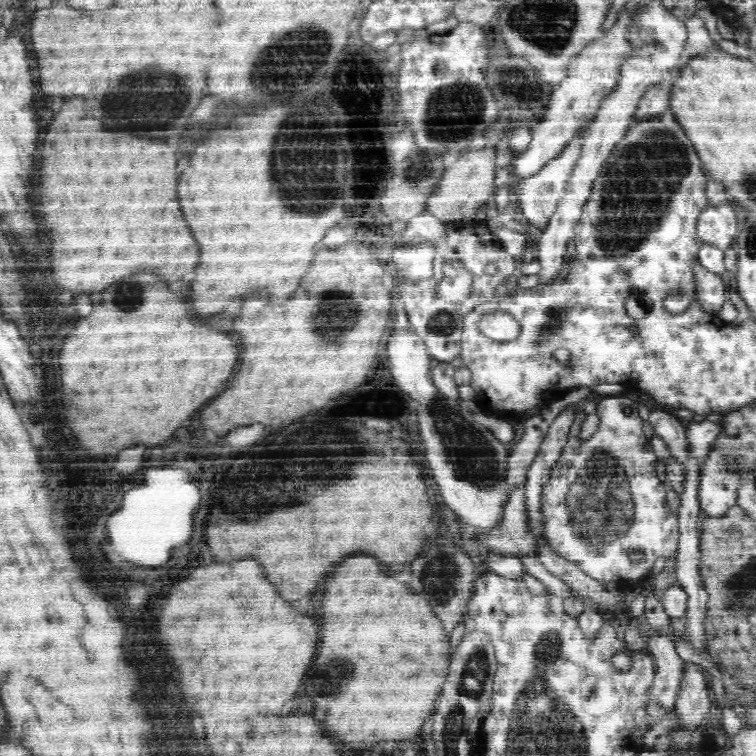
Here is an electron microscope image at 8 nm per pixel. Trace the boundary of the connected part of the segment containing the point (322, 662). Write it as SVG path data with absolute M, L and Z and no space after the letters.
M360 554L334 574L328 582L326 602L324 602L324 628L322 628L322 644L318 656L306 674L308 694L318 704L316 716L328 722L330 730L342 740L408 740L426 724L436 710L436 700L442 694L442 686L450 674L450 656L452 642L444 622L434 614L430 602L412 592L412 584L400 582L388 572L380 560L372 554Z

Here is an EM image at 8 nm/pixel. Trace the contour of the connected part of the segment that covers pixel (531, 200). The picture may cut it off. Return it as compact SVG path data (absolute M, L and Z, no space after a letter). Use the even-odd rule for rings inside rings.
M581 139L574 140L573 143L568 144L560 156L555 156L552 160L547 161L548 164L544 168L540 168L534 176L530 176L526 179L517 180L519 185L515 196L520 198L522 202L522 210L526 214L526 218L530 220L530 224L534 224L536 228L540 230L546 230L548 226L548 220L552 218L560 198L562 198L564 187L566 186L566 180L570 176L570 171L574 166L575 160L579 157Z

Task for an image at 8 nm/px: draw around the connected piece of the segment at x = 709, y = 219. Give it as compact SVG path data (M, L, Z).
M729 201L710 205L698 220L698 237L710 241L724 250L733 247L738 234L738 216Z

